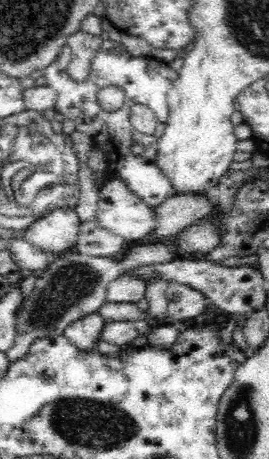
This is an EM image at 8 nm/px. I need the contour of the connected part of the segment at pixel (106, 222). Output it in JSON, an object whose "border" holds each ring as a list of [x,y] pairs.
{"border":[[[110,178],[99,192],[94,218],[102,228],[123,237],[129,244],[154,231],[156,210],[130,192],[120,178]]]}

